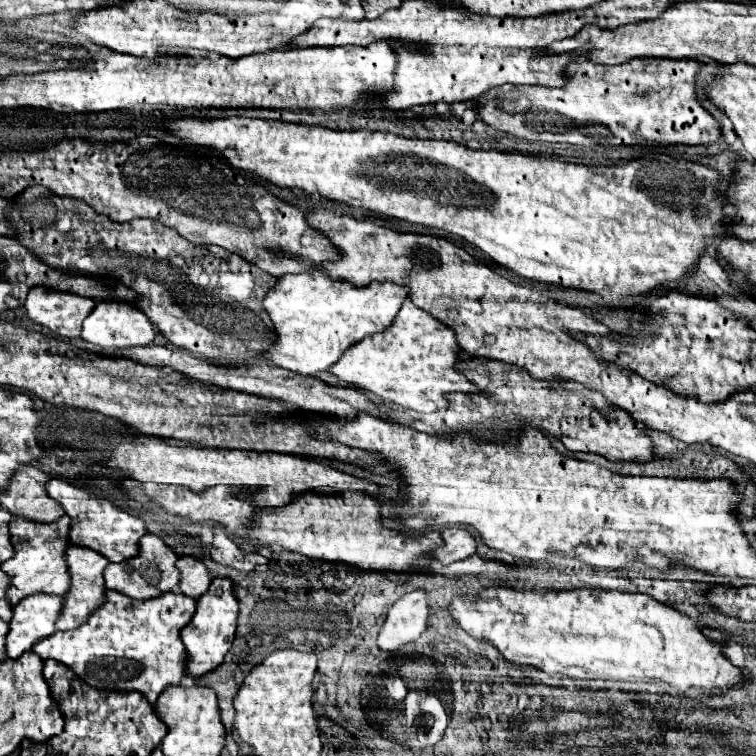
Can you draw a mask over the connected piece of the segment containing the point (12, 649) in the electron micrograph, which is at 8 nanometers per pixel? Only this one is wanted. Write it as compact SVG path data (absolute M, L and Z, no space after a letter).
M31 594L25 600L21 600L13 608L13 618L9 622L9 634L7 634L7 654L9 658L21 656L25 650L31 650L39 640L51 636L57 632L55 624L59 620L59 612L63 608L63 596L47 596L47 594Z

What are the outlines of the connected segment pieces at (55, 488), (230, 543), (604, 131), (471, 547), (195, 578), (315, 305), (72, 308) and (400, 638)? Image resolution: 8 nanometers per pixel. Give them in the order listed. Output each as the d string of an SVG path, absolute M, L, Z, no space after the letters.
M53 478L51 484L47 484L47 494L53 496L65 508L67 516L71 516L71 532L69 532L71 544L97 550L103 556L107 556L109 562L123 562L139 554L139 538L147 534L145 522L141 518L127 514L125 510L121 510L119 506L115 506L105 498L97 498L85 486L77 486L59 478Z
M213 526L213 544L211 544L211 558L219 564L227 564L233 566L237 570L249 572L255 568L255 554L247 554L243 552L235 540L231 540L231 536L225 532L223 526Z
M637 58L637 60L631 60L627 64L617 64L617 66L605 66L605 64L583 64L585 60L579 60L579 62L573 62L569 64L567 68L567 74L571 76L571 80L563 86L563 88L543 88L543 86L511 86L511 84L505 84L505 86L499 86L499 88L493 88L489 92L483 94L483 100L477 98L479 102L479 116L483 122L487 122L489 126L495 126L503 132L511 132L515 134L517 138L525 138L525 140L535 140L535 142L569 142L569 144L577 144L577 146L593 146L593 144L635 144L635 142L641 142L643 140L655 140L655 142L663 142L663 144L713 144L721 138L721 126L719 122L711 116L711 112L707 112L699 98L697 98L697 92L695 92L695 84L687 84L687 80L677 80L677 82L671 82L673 78L673 60L669 58Z
M459 528L459 530L443 530L441 532L443 540L445 540L445 546L443 548L437 548L433 552L435 558L439 558L443 564L451 564L455 560L463 560L471 554L475 554L477 550L477 540L471 532L467 532L465 528Z
M181 556L177 560L177 568L181 570L181 582L179 588L183 594L191 596L191 598L199 598L207 592L207 588L211 586L211 572L205 568L203 560L195 558L195 556Z
M321 268L303 274L285 274L277 280L275 288L271 288L263 300L263 308L269 312L277 328L277 342L267 350L267 356L275 366L303 376L317 376L319 372L325 372L333 364L337 364L343 352L359 344L359 340L363 340L365 336L385 332L393 324L401 304L407 298L407 288L393 282L371 282L365 288L359 288L345 280L331 280L331 276L327 276L327 272L323 272Z
M31 288L25 300L27 314L33 322L47 326L59 336L77 338L83 320L95 306L93 298L85 298L71 292L59 292L53 288Z
M415 590L401 596L389 610L387 620L379 632L377 646L381 650L397 652L405 644L417 640L429 622L429 600L425 590Z

